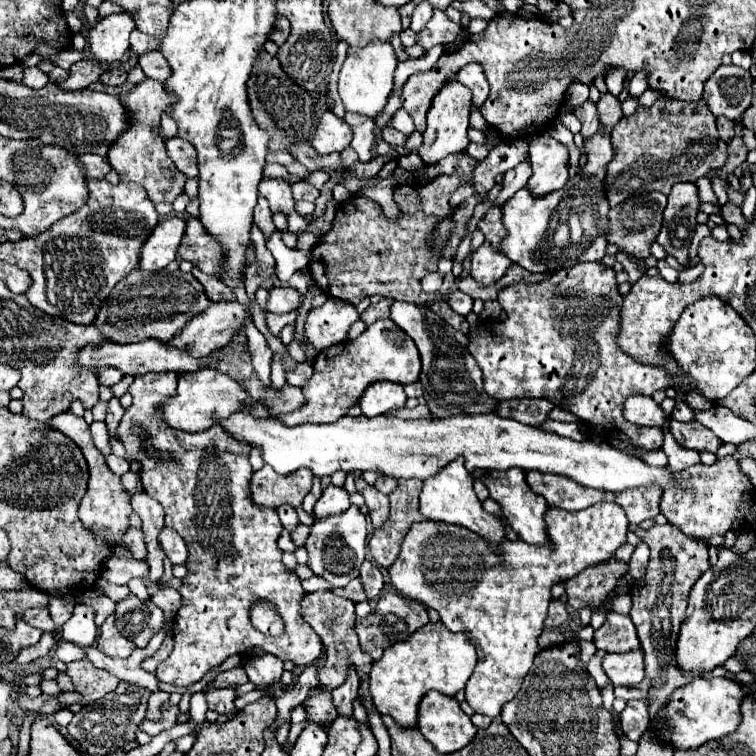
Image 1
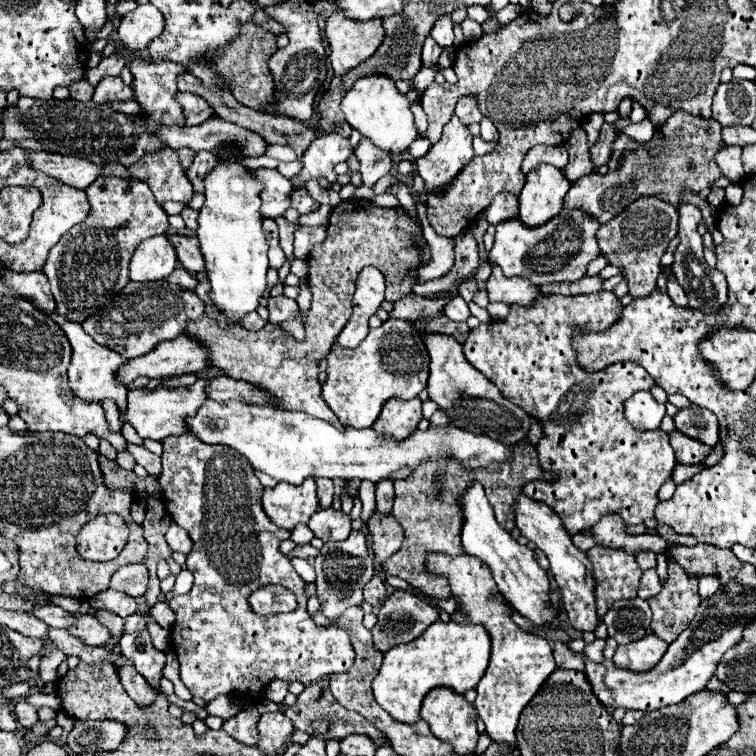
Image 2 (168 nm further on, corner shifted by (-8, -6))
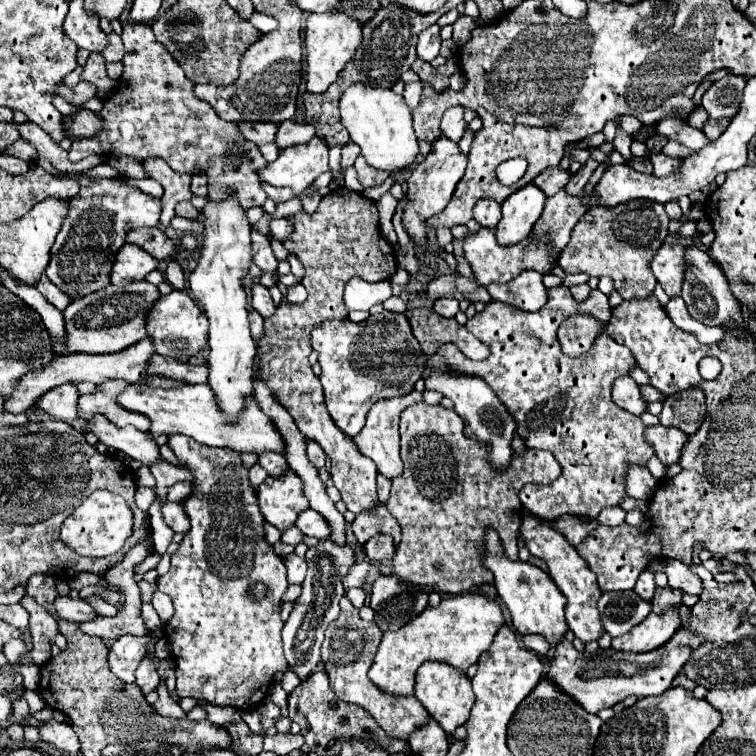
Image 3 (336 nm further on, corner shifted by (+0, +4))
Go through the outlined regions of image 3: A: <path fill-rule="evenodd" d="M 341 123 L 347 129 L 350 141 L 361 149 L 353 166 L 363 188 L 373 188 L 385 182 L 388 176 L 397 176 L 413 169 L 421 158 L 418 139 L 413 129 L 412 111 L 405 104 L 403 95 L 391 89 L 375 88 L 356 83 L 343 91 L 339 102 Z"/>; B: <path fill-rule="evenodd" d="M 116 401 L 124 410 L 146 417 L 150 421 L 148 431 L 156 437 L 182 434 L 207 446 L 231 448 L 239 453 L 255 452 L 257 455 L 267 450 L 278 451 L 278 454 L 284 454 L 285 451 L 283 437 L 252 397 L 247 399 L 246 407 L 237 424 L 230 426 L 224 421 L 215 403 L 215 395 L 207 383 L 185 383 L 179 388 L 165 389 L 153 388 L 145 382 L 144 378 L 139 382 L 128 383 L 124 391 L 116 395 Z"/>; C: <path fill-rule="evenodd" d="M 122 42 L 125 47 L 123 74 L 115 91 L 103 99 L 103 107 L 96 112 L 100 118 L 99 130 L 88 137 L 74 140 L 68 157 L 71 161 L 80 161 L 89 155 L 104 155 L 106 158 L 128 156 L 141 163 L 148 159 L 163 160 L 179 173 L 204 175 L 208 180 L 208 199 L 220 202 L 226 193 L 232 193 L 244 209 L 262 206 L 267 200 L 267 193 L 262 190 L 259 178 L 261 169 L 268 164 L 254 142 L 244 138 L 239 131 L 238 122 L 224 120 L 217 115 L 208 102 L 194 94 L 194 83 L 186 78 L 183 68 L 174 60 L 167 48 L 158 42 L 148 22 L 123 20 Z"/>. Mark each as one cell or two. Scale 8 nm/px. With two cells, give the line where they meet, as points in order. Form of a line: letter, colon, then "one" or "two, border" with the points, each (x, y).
A: two, border (360, 154), (372, 168), (390, 174)
B: one
C: one

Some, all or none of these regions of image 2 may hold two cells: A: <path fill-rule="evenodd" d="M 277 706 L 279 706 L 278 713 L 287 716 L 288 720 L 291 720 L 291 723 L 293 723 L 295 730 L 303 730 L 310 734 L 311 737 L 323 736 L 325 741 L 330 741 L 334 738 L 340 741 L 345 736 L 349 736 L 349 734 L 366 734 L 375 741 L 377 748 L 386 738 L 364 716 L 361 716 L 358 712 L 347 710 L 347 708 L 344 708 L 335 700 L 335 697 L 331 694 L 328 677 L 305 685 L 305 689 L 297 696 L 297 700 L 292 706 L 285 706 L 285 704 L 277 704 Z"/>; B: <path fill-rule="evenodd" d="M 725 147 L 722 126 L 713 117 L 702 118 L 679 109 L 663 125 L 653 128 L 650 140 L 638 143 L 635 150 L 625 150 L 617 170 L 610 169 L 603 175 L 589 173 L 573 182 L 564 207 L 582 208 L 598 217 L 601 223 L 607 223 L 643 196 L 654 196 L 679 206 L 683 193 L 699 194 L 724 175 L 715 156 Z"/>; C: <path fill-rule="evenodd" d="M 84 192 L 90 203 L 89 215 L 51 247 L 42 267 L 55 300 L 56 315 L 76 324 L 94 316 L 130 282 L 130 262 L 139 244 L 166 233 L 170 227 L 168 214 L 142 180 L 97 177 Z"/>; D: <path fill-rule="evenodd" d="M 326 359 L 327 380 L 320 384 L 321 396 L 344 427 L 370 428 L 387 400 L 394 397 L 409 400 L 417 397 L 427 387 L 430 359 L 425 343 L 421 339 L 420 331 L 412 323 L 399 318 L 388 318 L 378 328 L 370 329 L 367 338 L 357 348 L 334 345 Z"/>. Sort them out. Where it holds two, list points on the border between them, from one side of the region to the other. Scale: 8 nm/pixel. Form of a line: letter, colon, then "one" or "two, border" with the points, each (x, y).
A: one
B: one
C: one
D: one

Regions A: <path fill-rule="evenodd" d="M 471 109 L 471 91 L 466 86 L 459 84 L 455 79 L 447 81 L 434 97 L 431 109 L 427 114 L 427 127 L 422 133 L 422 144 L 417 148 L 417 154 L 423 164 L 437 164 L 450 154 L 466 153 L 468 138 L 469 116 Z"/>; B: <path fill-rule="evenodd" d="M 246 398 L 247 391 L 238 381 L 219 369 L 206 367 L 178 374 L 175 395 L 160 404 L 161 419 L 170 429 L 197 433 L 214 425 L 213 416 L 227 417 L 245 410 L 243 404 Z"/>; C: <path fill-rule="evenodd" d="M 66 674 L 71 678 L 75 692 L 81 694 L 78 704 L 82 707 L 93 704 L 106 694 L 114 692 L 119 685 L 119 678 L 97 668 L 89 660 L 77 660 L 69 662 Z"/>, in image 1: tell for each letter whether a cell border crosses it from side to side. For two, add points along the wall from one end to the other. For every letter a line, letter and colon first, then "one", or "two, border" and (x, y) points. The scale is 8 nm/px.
A: one
B: one
C: one

